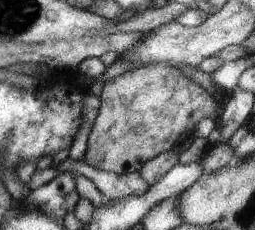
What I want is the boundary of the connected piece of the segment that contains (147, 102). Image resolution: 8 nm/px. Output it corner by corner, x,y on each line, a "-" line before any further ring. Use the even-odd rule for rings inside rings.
167,61
139,65
105,81
100,101
82,159
97,171
117,175
139,172
145,162
171,150
179,136
192,133
201,118
217,110
208,92

